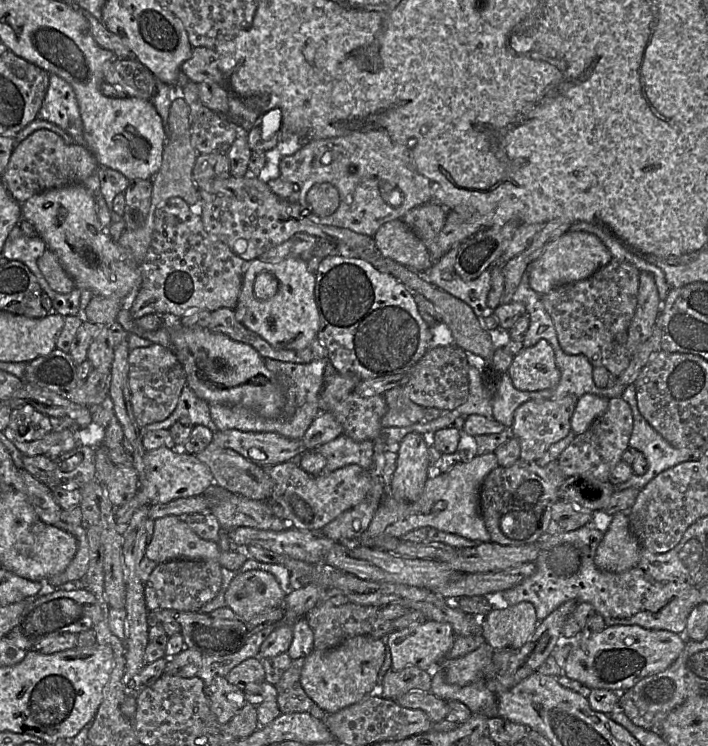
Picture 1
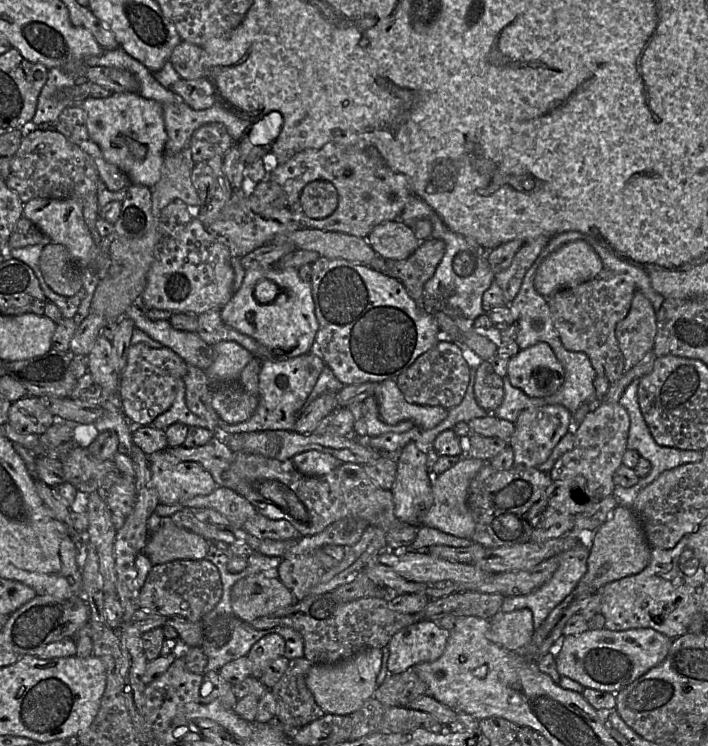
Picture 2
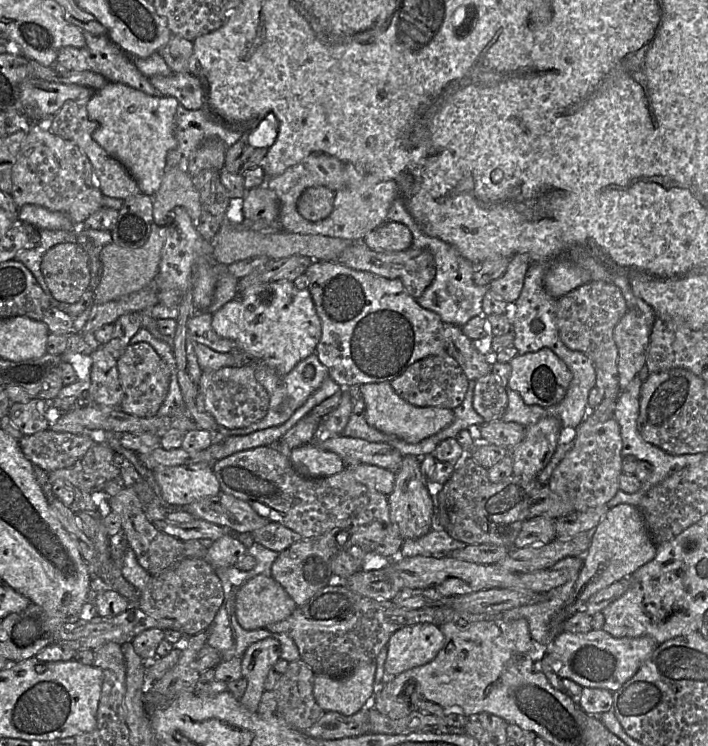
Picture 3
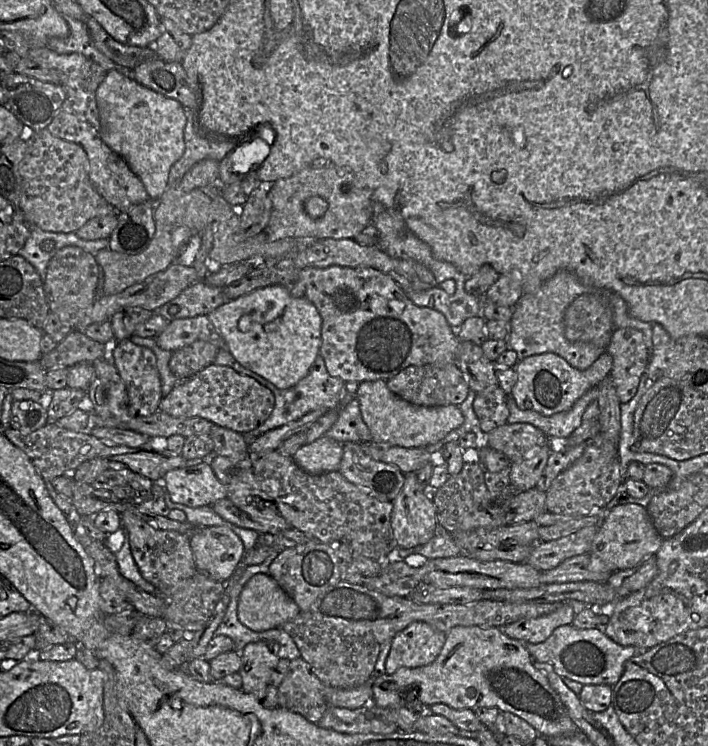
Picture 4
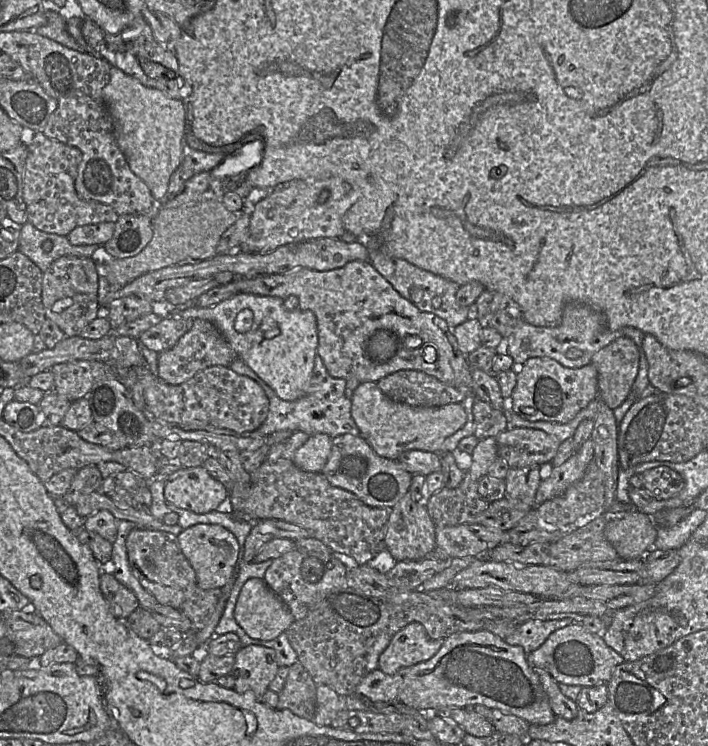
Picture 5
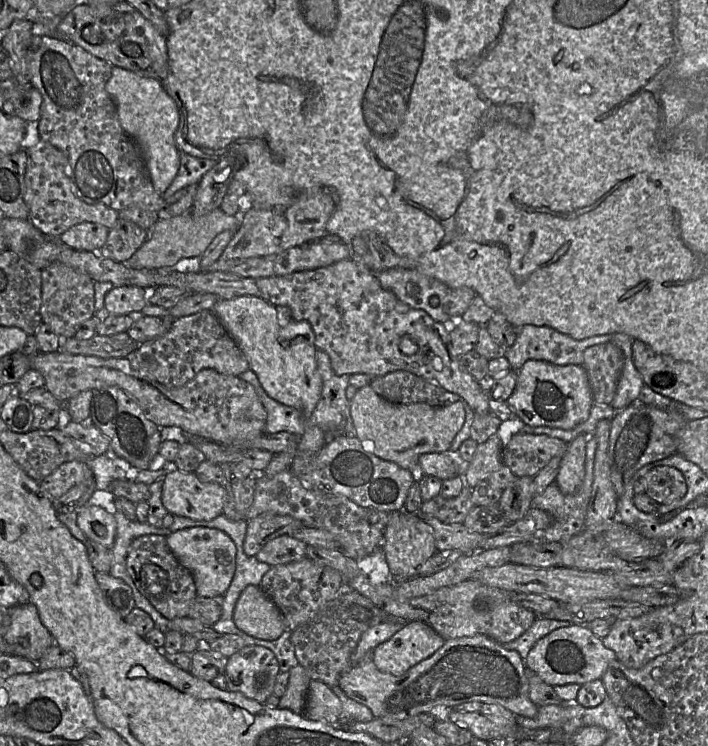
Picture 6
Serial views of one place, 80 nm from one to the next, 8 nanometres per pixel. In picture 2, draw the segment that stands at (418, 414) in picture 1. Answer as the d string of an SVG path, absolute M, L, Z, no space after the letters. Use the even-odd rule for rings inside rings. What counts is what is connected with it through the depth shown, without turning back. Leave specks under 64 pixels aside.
M374 396L366 398L362 403L362 416L355 420L353 425L353 433L359 437L371 438L388 432L404 433L415 426L409 420L394 425L385 423L379 415L378 403Z

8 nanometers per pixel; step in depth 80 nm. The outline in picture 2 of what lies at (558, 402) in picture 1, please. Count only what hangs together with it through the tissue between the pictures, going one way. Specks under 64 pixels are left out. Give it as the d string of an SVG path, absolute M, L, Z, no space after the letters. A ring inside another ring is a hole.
M562 405L530 407L521 411L514 423L514 432L508 440L508 446L514 452L513 466L537 467L545 462L554 447L568 433L572 416L572 413Z

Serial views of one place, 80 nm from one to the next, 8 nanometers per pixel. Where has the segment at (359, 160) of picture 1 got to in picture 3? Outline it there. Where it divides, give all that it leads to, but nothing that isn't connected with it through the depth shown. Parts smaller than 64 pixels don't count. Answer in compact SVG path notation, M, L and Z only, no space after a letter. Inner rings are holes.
M322 152L311 153L282 174L269 178L266 186L276 193L280 201L277 219L280 231L323 235L351 241L361 241L367 233L386 222L390 206L398 198L398 187L394 180L378 179L377 176L358 169L350 162ZM317 185L334 191L333 209L323 220L309 221L299 213L297 202L307 188Z

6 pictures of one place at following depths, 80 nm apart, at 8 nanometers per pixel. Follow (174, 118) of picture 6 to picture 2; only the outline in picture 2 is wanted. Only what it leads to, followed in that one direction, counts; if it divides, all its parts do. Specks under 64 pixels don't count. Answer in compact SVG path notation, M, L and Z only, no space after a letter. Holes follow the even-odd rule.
M113 92L105 98L86 98L81 103L89 137L100 148L103 158L119 168L131 183L152 188L160 179L167 133L159 102L138 93Z

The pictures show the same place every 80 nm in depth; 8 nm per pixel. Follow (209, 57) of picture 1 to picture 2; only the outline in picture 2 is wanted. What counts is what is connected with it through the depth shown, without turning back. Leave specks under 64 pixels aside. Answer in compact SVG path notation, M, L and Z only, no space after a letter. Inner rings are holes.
M181 41L172 51L169 62L183 79L204 78L202 66L202 47Z

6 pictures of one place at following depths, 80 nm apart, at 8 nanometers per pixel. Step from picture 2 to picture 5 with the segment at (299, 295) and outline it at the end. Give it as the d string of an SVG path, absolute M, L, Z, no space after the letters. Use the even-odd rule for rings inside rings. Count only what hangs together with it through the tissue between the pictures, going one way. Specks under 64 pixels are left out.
M238 293L214 306L185 309L178 318L201 319L213 323L231 348L277 396L295 401L308 393L318 347L315 314L310 310L287 310L278 297Z

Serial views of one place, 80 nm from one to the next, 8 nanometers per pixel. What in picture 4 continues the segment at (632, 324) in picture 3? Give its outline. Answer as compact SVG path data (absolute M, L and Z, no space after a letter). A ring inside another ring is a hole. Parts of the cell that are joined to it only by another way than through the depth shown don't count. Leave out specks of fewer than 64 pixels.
M617 328L605 352L612 357L609 377L620 403L626 403L635 395L649 361L644 335L634 328Z

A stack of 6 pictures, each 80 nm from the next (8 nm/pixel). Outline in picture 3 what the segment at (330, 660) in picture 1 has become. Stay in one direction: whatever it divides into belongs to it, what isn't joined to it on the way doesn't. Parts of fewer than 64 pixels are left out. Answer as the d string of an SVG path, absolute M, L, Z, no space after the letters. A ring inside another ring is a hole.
M372 661L340 679L315 674L314 698L325 712L334 711L351 716L374 699L375 672L376 662Z

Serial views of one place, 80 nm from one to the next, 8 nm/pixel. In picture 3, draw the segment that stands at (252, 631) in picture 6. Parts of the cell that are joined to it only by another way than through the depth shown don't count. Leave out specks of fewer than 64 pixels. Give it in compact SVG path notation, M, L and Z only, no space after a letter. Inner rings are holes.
M271 576L253 577L241 586L236 595L236 618L246 630L280 622L296 608L293 599Z

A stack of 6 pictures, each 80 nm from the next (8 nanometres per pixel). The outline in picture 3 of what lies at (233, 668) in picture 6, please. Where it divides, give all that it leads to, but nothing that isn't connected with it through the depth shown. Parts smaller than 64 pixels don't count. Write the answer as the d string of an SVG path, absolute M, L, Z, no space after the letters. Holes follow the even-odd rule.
M266 638L250 645L242 656L242 676L247 680L247 687L240 700L250 712L257 712L263 692L265 679L273 665L280 659L281 644L277 639Z

